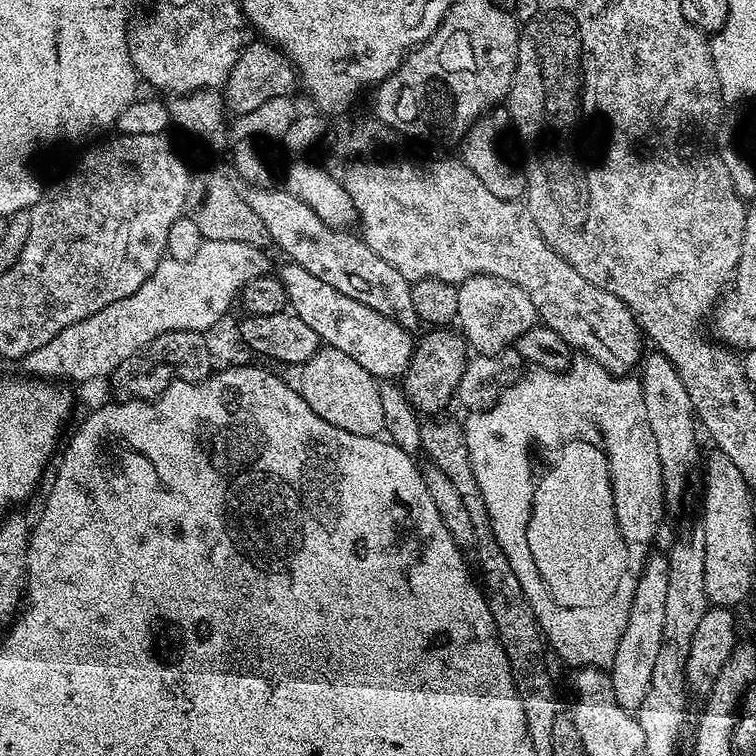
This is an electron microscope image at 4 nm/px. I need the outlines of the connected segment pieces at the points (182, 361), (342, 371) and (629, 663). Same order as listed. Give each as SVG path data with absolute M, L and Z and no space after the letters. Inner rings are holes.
M178 330L167 332L150 342L142 350L130 354L122 366L112 371L110 383L117 401L121 400L152 400L160 396L171 386L173 380L204 380L214 371L214 363L206 348L206 338L202 332Z
M323 345L299 367L298 372L297 391L320 418L348 433L361 434L362 437L377 436L384 432L384 410L379 381L368 370L359 366L354 358Z
M651 553L644 561L643 572L635 586L634 598L631 600L630 618L626 620L626 630L619 639L609 671L613 692L623 709L637 711L646 696L653 674L655 659L661 649L664 637L667 583L669 582L669 564L663 554Z

